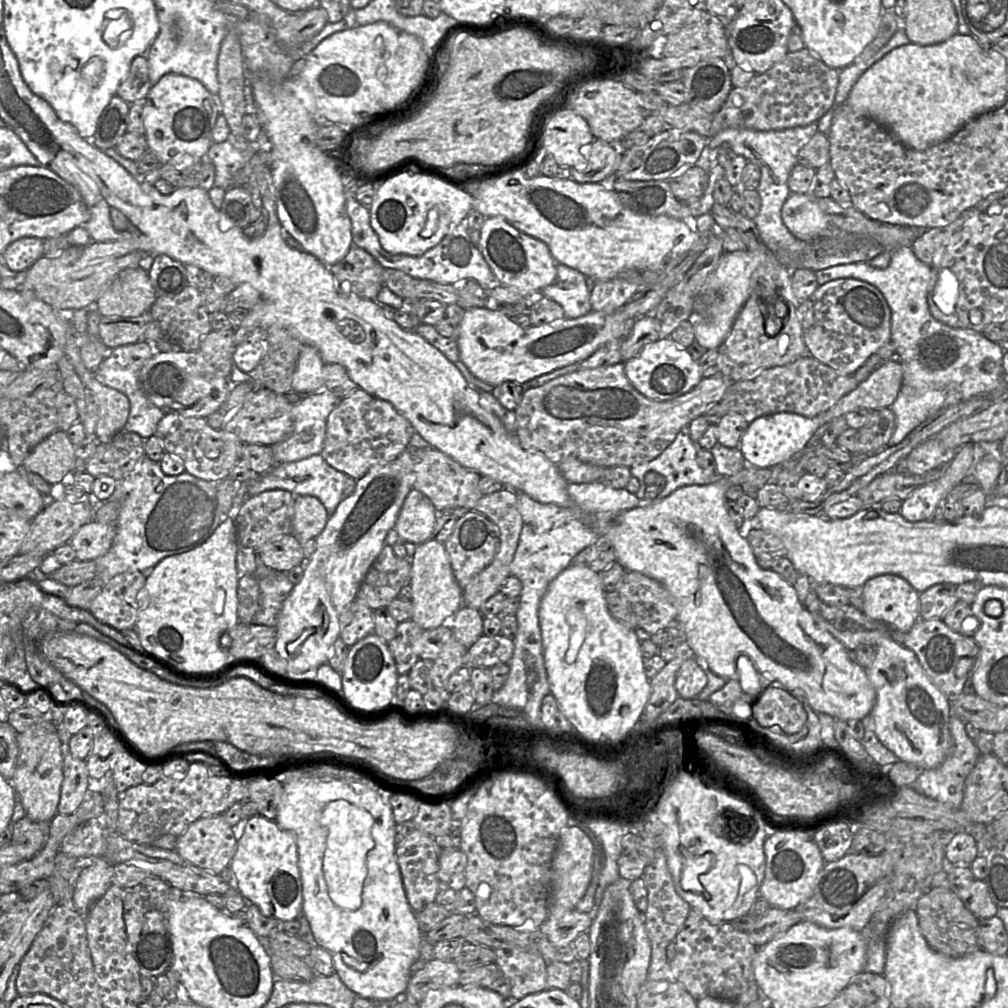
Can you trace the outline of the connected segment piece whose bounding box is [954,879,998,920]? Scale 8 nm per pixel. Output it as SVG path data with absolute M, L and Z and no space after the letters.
M974 879L971 885L954 889L966 908L979 920L996 916L998 906L992 901L984 880Z

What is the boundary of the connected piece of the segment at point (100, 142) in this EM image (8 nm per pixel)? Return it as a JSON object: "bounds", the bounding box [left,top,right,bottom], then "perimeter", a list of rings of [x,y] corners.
{"bounds":[94,96,130,150],"perimeter":[[[113,96],[101,113],[94,134],[94,146],[100,150],[115,148],[128,132],[130,104]]]}

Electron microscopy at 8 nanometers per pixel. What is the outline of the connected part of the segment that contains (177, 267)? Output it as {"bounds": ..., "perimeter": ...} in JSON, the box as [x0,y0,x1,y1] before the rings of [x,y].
{"bounds":[148,254,189,296],"perimeter":[[[165,254],[154,257],[148,274],[158,296],[176,295],[189,285],[185,265]]]}

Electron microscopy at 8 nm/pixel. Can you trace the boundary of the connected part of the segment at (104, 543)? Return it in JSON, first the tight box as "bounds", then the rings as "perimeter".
{"bounds":[68,521,115,561],"perimeter":[[[91,521],[81,526],[68,543],[74,548],[77,560],[91,561],[109,551],[115,536],[115,524]]]}

